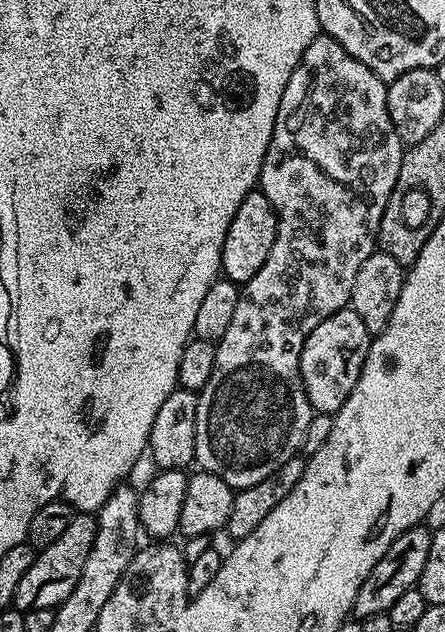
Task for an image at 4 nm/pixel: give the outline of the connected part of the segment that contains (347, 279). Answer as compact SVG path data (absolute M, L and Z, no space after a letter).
M317 35L307 42L305 55L293 66L289 79L283 83L281 103L275 110L275 126L273 135L267 139L265 159L259 166L258 188L267 196L273 211L277 215L277 239L273 239L273 251L269 251L269 259L265 259L265 267L253 275L239 291L239 302L233 311L233 320L225 335L215 346L215 362L213 375L209 375L209 383L198 390L197 396L197 439L195 440L195 461L200 470L225 479L232 489L238 491L245 487L253 487L253 483L261 483L261 479L269 479L277 467L289 463L303 448L305 431L309 431L309 423L313 410L305 395L305 387L301 379L301 347L307 336L325 319L329 319L337 311L348 308L353 291L353 279L357 279L357 271L361 271L361 263L376 252L377 238L381 215L385 211L385 203L389 203L389 195L397 183L397 175L401 171L401 159L405 146L400 141L387 110L387 85L383 78L377 76L372 69L365 67L341 43L326 35Z

